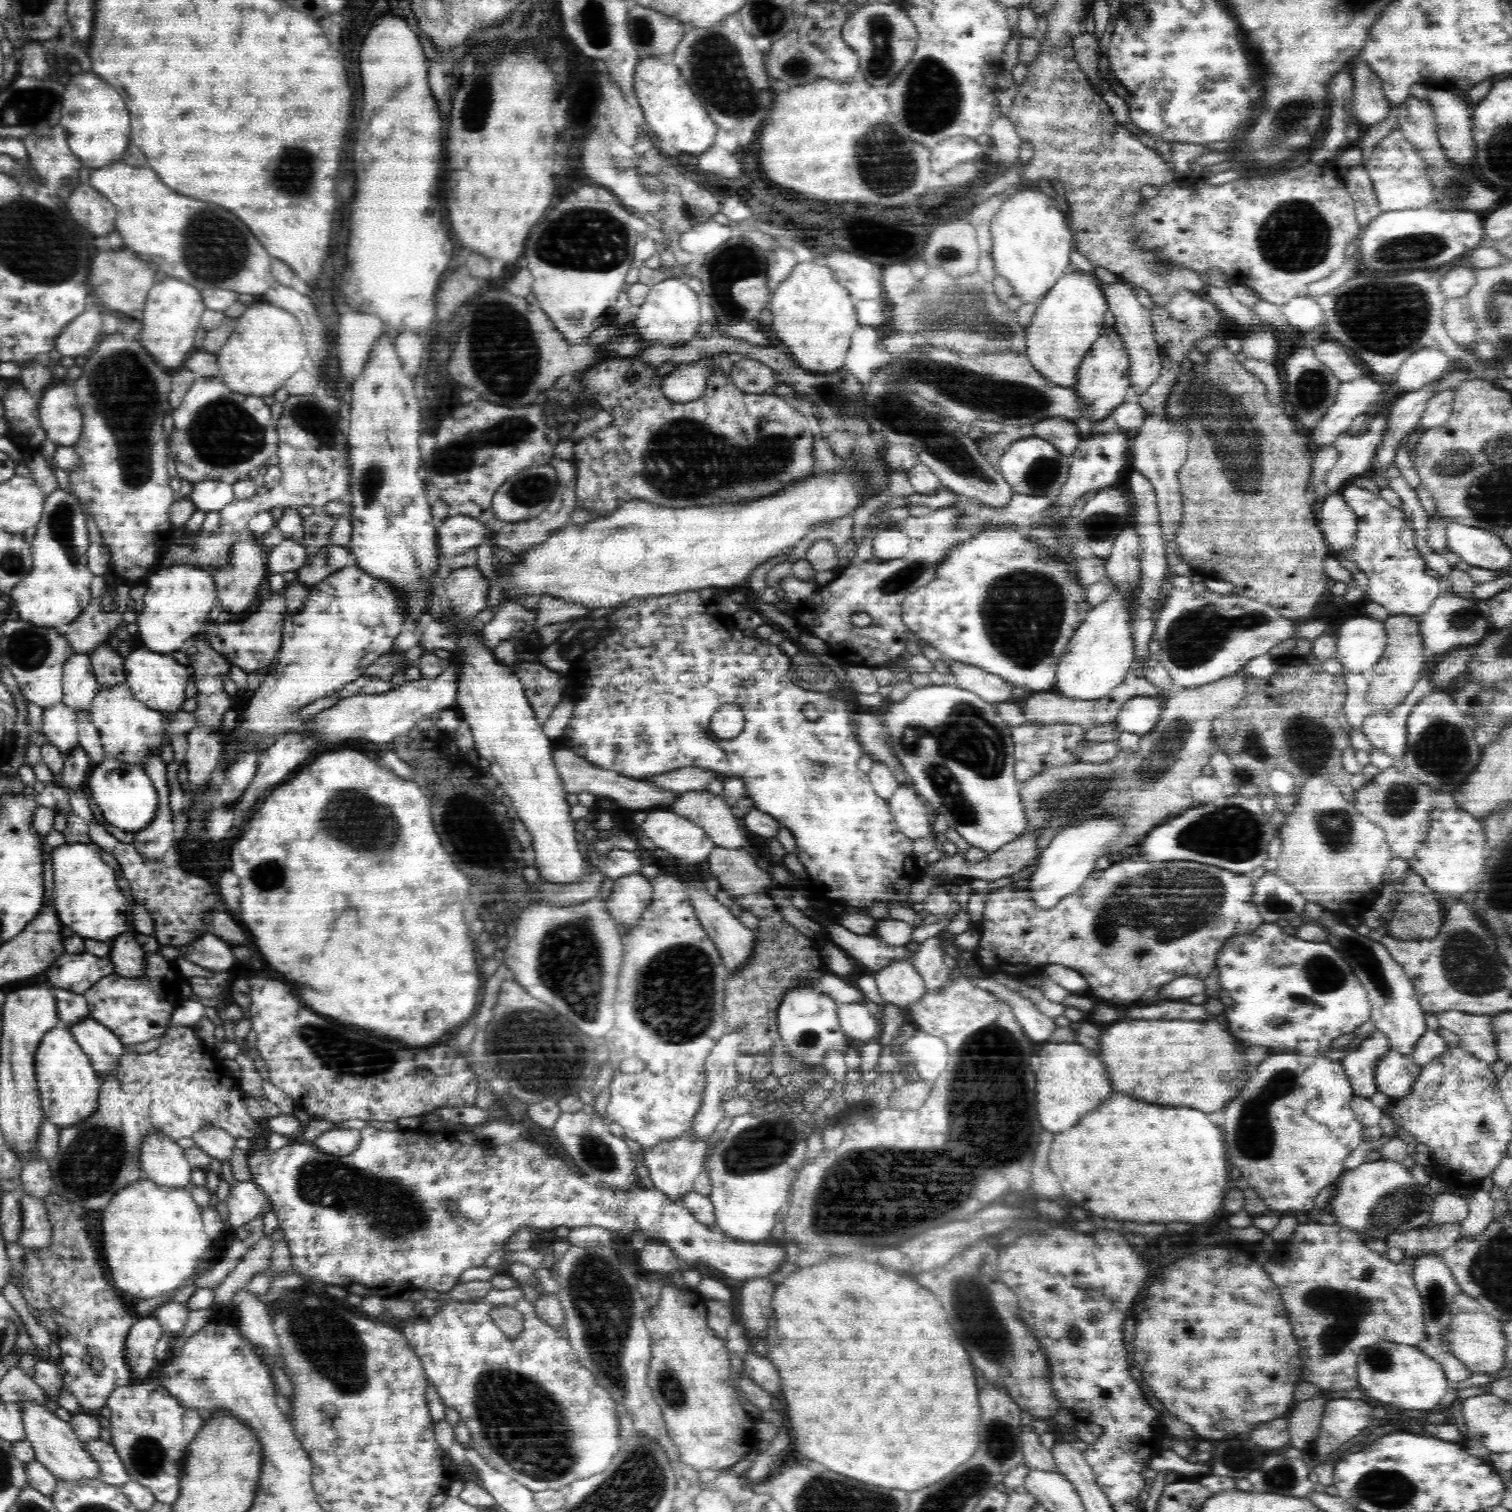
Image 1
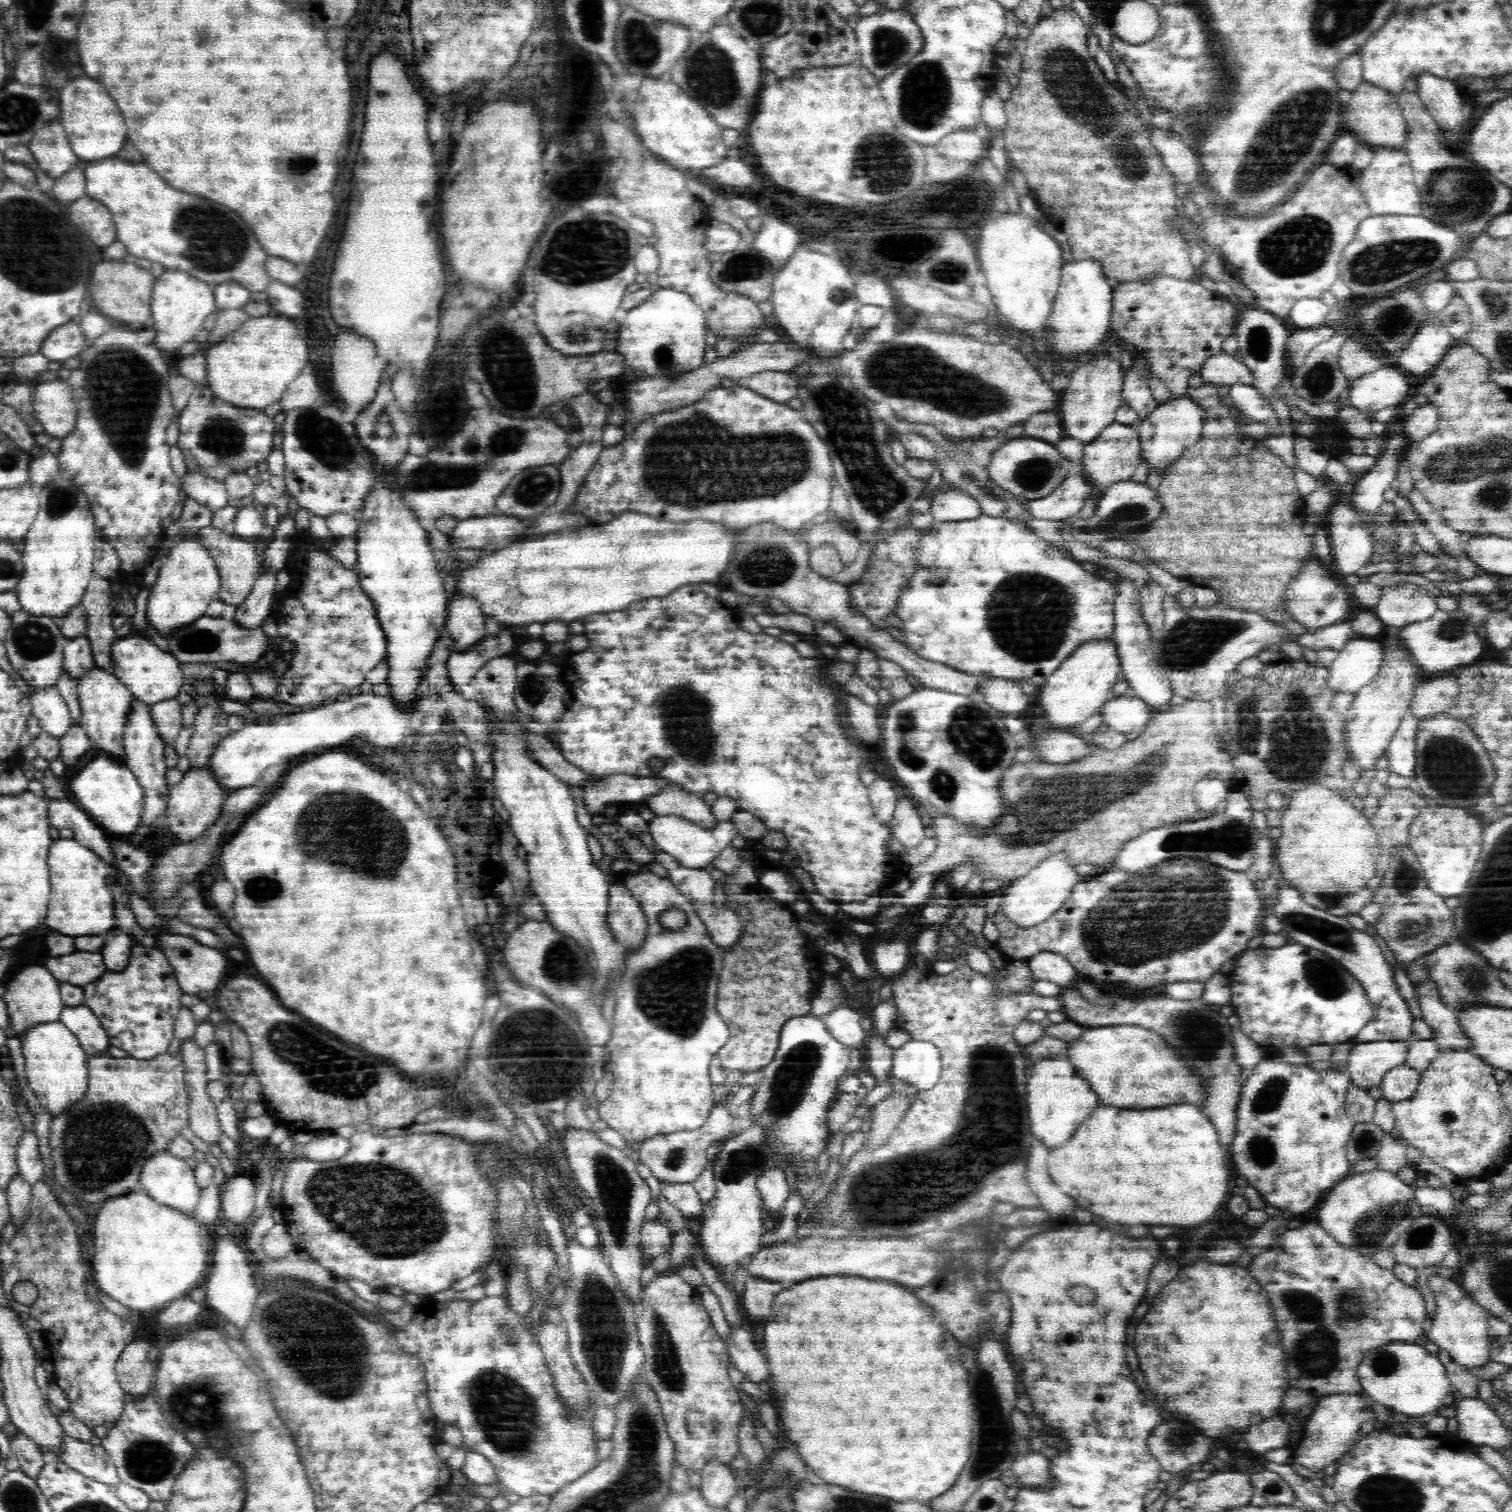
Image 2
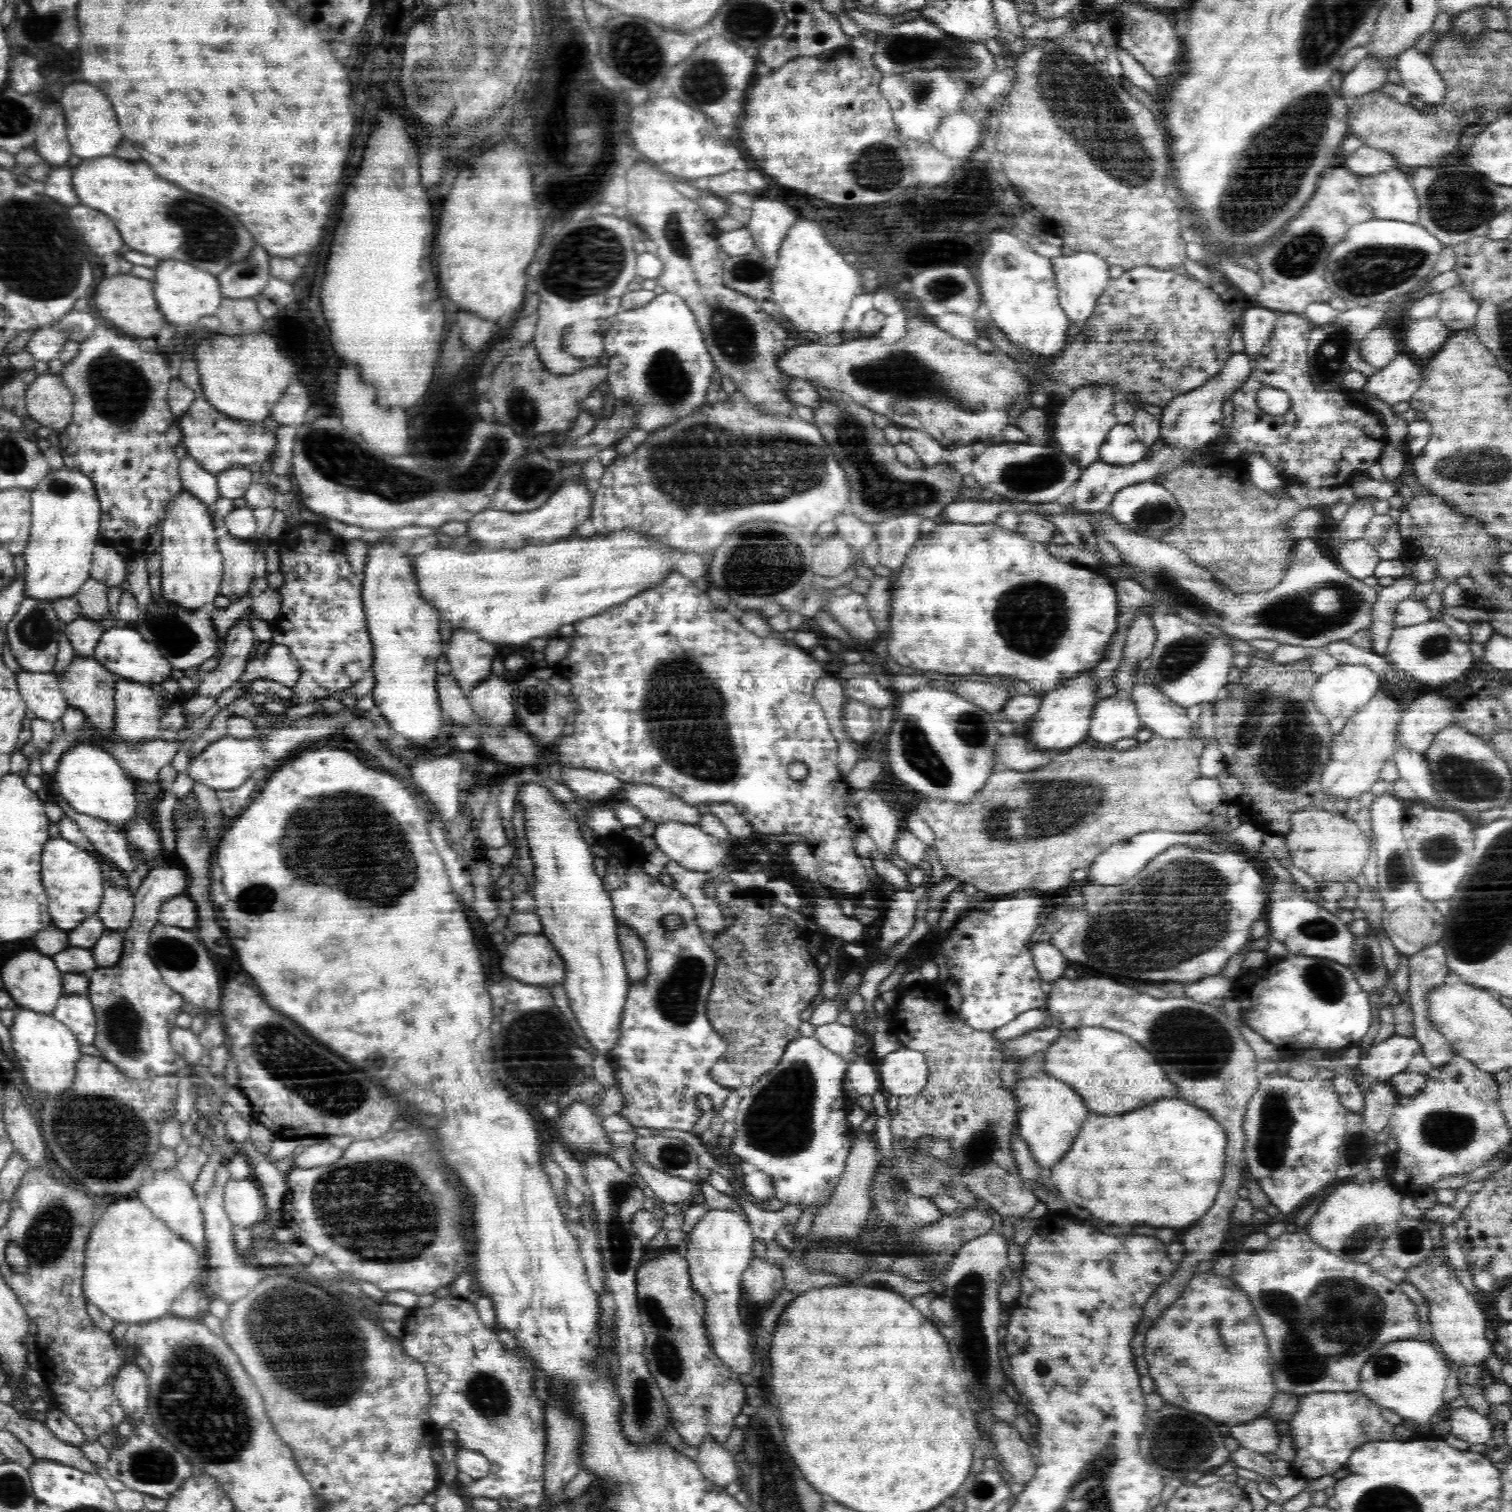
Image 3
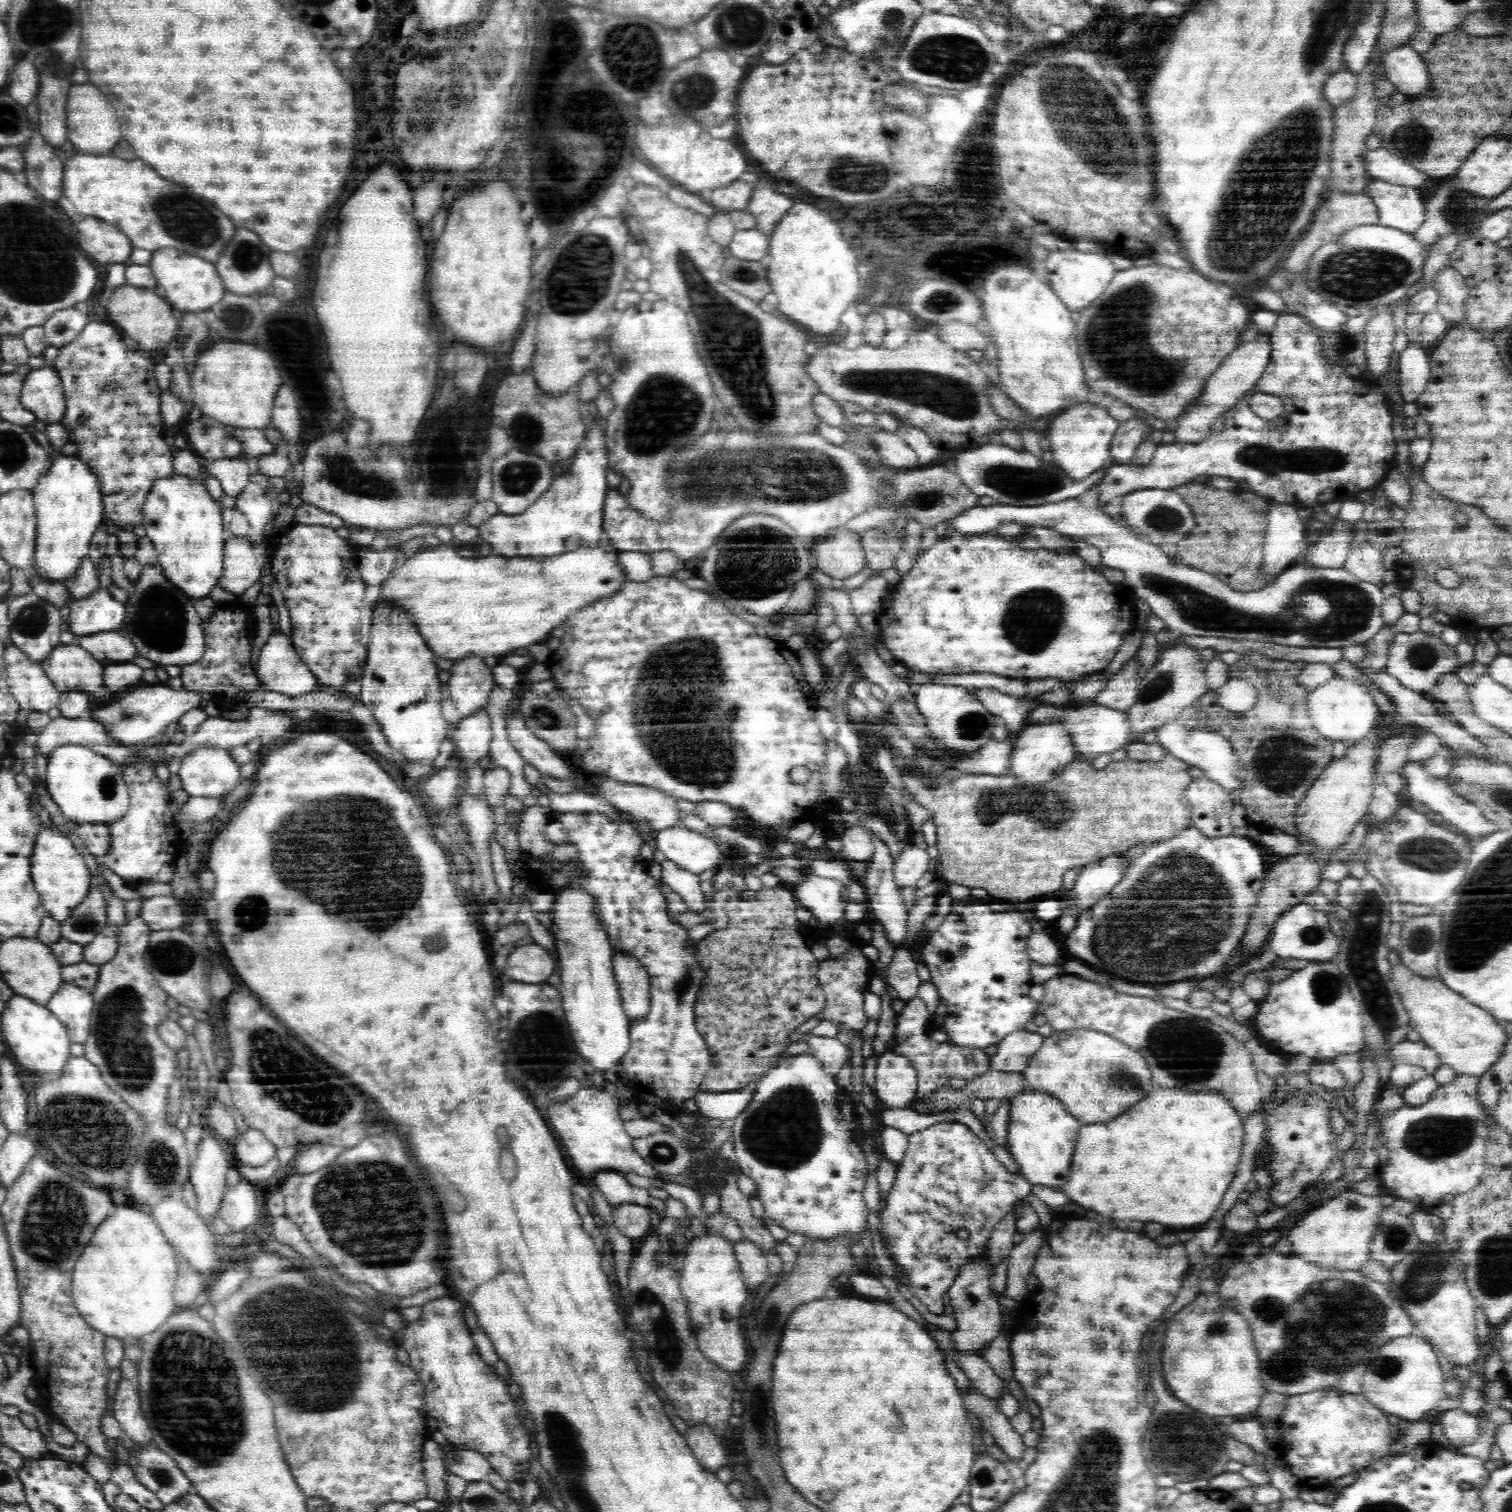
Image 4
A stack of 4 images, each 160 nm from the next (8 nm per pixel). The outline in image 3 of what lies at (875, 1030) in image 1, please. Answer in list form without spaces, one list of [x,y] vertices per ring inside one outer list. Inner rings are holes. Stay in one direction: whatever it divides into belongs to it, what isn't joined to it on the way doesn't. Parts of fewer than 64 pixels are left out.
[[[838,1022],[818,1026],[815,1031],[814,1036],[822,1046],[844,1058],[849,1057],[855,1047],[854,1042],[860,1039],[860,1032],[856,1028]]]

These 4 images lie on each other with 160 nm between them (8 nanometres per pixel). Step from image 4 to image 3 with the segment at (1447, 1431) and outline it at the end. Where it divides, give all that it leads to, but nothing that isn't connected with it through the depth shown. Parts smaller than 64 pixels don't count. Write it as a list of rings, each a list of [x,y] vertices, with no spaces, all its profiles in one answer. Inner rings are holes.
[[[1468,1406],[1452,1409],[1450,1426],[1449,1432],[1469,1444],[1485,1444],[1490,1440],[1493,1431],[1490,1419]]]

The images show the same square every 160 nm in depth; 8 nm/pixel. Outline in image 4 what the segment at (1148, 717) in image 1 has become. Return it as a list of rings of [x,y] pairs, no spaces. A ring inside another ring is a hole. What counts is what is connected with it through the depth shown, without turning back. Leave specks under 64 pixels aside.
[[[1052,704],[1034,706],[1028,714],[1029,724],[1052,724],[1052,720],[1059,720],[1065,726],[1065,731],[1072,737],[1077,758],[1086,760],[1096,758],[1100,754],[1108,754],[1125,747],[1132,741],[1131,730],[1128,724],[1128,710],[1114,710],[1109,706],[1082,706],[1078,708],[1063,707]]]

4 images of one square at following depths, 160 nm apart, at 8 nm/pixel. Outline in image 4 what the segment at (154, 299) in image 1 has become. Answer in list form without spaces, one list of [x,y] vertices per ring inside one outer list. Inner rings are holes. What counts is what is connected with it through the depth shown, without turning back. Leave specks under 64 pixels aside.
[[[161,248],[153,251],[149,267],[153,270],[158,281],[158,287],[162,288],[162,297],[178,314],[184,312],[197,312],[210,310],[217,302],[222,300],[227,291],[224,283],[216,270],[215,264],[198,258],[194,254],[180,252],[176,248]]]

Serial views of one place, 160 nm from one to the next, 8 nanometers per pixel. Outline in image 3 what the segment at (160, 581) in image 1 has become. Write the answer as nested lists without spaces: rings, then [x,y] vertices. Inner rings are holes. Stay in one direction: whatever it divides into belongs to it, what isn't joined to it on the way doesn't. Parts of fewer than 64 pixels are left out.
[[[180,491],[167,506],[164,522],[160,526],[162,543],[162,599],[169,607],[180,606],[194,610],[209,607],[220,595],[223,580],[223,559],[217,548],[213,517],[208,505],[188,491]]]

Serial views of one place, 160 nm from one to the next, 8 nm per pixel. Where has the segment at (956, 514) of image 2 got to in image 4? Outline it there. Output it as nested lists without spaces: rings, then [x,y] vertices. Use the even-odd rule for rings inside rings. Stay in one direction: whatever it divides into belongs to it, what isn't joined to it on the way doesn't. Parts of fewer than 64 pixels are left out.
[[[1076,498],[1038,504],[1038,506],[1010,506],[996,502],[989,506],[978,505],[974,508],[968,508],[966,513],[952,519],[952,528],[960,535],[982,535],[1008,523],[1053,529],[1062,535],[1076,538],[1076,540],[1085,540],[1085,542],[1097,547],[1102,554],[1105,566],[1124,572],[1125,579],[1122,584],[1127,591],[1137,598],[1146,600],[1151,606],[1151,612],[1163,620],[1166,628],[1173,630],[1173,632],[1201,637],[1262,640],[1284,646],[1344,649],[1352,644],[1366,643],[1384,626],[1380,613],[1385,599],[1382,590],[1374,584],[1359,580],[1345,566],[1316,568],[1306,561],[1296,562],[1265,588],[1251,592],[1238,592],[1216,577],[1208,575],[1207,572],[1183,564],[1178,556],[1171,556],[1172,550],[1168,547],[1144,541],[1142,536],[1136,535],[1123,522],[1118,523],[1114,518],[1103,513],[1100,507],[1096,509],[1085,508],[1084,504]]]

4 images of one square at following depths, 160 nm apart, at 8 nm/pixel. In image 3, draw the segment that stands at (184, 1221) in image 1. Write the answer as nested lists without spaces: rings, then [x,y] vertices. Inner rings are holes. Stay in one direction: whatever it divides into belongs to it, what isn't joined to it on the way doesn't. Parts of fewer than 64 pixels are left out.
[[[118,1200],[110,1204],[102,1210],[89,1238],[83,1264],[83,1297],[87,1303],[109,1316],[116,1324],[123,1322],[127,1326],[143,1325],[150,1320],[169,1316],[174,1299],[190,1282],[196,1282],[196,1278],[201,1276],[202,1264],[207,1262],[204,1254],[196,1254],[198,1250],[183,1238],[176,1236],[140,1200]]]

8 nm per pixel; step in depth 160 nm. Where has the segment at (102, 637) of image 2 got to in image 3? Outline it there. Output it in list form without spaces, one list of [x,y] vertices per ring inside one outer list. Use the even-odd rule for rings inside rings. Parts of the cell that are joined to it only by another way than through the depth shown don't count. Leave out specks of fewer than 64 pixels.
[[[90,578],[74,597],[79,600],[82,615],[92,621],[99,621],[108,613],[108,591],[102,582]]]

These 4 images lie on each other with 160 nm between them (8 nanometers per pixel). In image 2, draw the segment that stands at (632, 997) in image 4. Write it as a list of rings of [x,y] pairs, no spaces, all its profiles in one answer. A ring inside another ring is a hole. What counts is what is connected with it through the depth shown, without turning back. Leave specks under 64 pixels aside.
[[[617,878],[608,890],[608,919],[615,939],[624,944],[627,954],[633,954],[647,936],[648,923],[640,900]]]

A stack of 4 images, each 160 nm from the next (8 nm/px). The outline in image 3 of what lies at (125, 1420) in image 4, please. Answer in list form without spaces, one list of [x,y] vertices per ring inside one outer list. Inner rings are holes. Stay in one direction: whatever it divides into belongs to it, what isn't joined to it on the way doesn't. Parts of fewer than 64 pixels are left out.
[[[129,1360],[120,1368],[111,1382],[118,1404],[123,1408],[128,1422],[136,1424],[147,1416],[149,1384],[147,1374]]]

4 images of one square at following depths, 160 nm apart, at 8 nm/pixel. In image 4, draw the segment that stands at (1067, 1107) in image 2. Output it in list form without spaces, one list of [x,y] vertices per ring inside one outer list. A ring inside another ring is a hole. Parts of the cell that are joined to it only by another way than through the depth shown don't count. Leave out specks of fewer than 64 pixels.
[[[1031,1088],[1016,1094],[1010,1100],[1008,1110],[1010,1118],[1005,1149],[1018,1163],[1020,1174],[1033,1186],[1063,1189],[1078,1138],[1078,1120],[1068,1114],[1057,1098]]]

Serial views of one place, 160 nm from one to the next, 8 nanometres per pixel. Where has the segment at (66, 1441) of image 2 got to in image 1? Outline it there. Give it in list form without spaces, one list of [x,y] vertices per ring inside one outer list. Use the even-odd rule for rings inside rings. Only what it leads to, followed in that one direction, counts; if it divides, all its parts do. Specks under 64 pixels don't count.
[[[98,1439],[83,1442],[83,1447],[98,1463],[100,1470],[98,1481],[118,1487],[130,1482],[130,1474],[128,1470],[124,1468],[112,1444]]]

